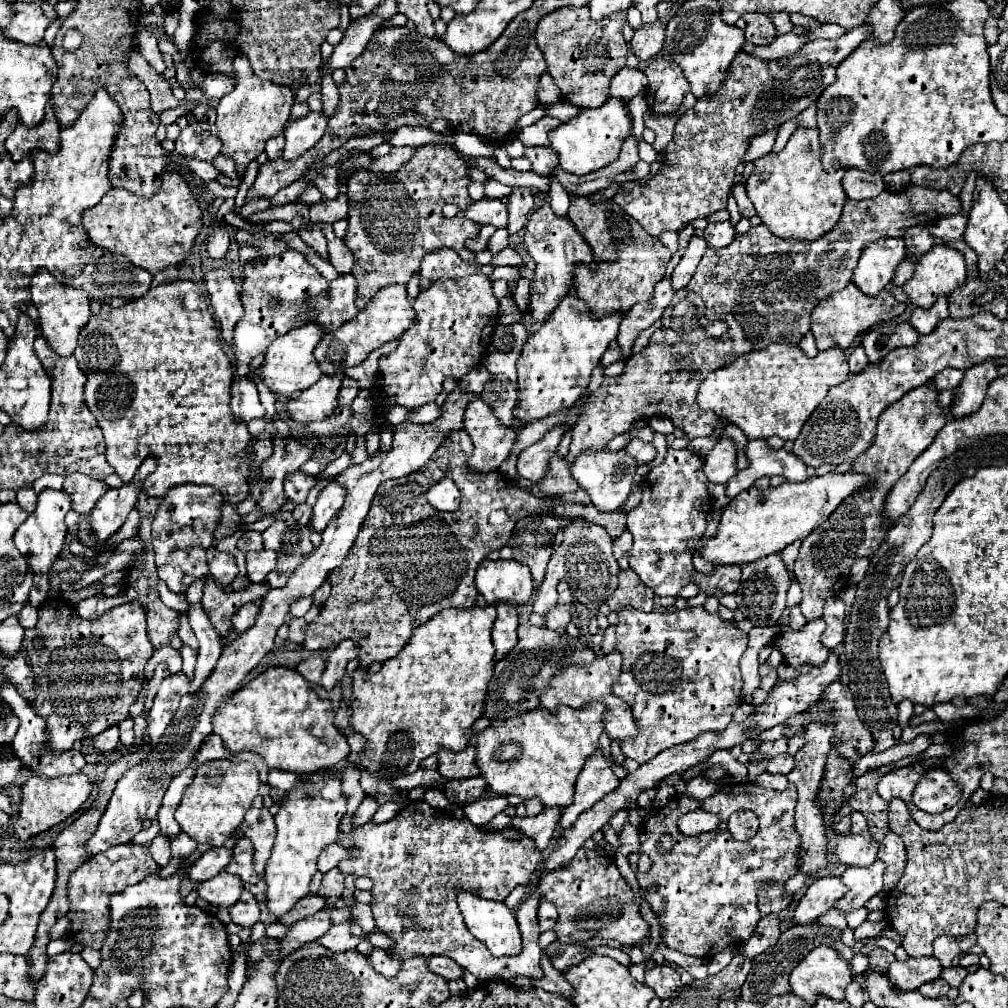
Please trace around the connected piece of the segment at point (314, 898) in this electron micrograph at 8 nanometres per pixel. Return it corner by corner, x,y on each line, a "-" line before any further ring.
311,893
311,895
307,895
307,897
303,897
303,899
301,899
301,901
299,901
287,915
283,915
283,919
279,919
279,921
285,923
285,925
293,925
295,921
313,915
315,911
323,909
325,905
327,905
327,899
325,899
323,895

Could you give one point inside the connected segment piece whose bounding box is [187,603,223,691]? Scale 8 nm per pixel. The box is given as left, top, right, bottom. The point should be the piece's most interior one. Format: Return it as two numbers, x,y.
209,649

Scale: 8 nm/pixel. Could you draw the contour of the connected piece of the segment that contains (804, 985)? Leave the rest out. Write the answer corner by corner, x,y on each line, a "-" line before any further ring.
819,945
791,973
791,993
813,1005
815,995
827,995
835,1001
845,999
845,987
853,973
849,963
831,947

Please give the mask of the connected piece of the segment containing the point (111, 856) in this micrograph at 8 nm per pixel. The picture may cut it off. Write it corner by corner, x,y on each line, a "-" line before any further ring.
123,843
119,847
111,847
99,855
87,859
71,877
69,877
69,901
71,909
67,911
67,919
71,921
69,937
75,945
101,949
107,927
109,927
109,895
115,891
123,891
129,885
139,883
145,875
155,873
159,865
151,859
147,847
139,847
133,843

